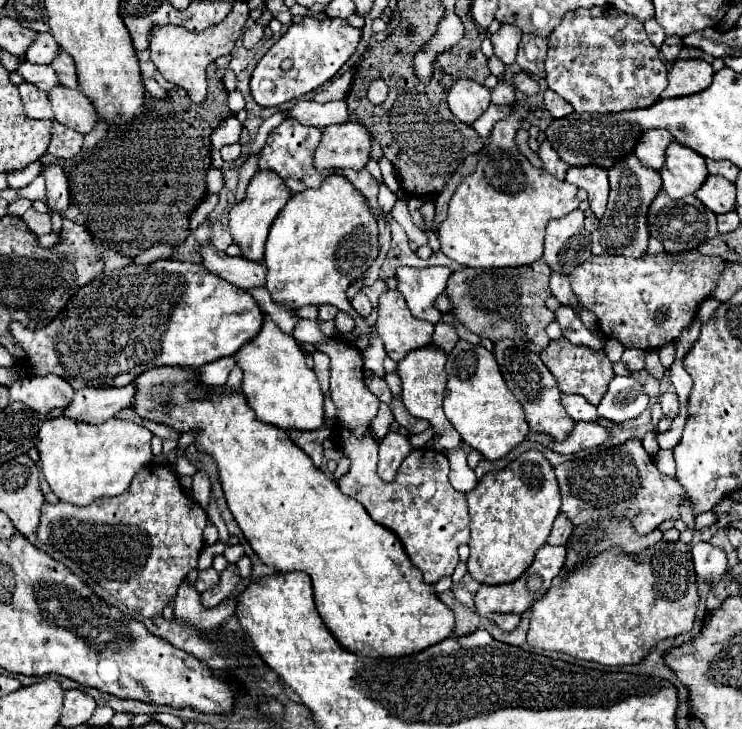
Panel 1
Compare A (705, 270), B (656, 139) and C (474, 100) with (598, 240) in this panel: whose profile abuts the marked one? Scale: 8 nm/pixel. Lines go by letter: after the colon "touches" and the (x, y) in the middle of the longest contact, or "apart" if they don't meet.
A: touches (619, 255)
B: touches (644, 163)
C: apart

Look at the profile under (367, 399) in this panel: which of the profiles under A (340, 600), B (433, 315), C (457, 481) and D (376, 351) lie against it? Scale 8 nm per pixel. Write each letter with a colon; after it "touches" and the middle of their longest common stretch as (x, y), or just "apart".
A: touches (387, 529)
B: apart
C: touches (447, 476)
D: touches (363, 360)

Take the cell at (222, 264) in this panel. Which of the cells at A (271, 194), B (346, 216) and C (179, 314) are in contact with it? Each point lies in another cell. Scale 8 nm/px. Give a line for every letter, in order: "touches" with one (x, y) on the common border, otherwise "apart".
A: touches (250, 259)
B: touches (265, 272)
C: touches (221, 278)

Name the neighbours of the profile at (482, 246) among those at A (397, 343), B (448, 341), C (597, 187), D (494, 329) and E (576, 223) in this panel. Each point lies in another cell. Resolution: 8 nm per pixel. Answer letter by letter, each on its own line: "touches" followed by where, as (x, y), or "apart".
A: apart
B: apart
C: touches (571, 183)
D: touches (503, 267)
E: touches (548, 223)

